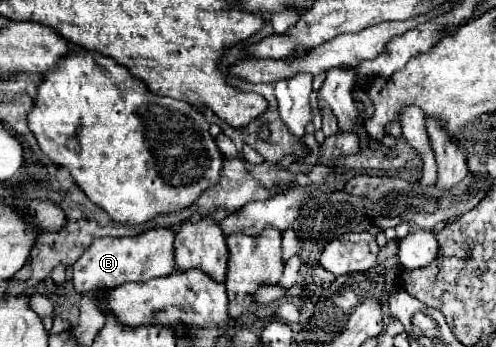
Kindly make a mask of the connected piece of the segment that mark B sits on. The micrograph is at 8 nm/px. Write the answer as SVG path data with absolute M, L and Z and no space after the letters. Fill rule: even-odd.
M152 228L138 236L126 238L98 238L72 266L72 284L76 292L100 292L126 282L144 282L168 276L174 266L174 232L170 228Z

